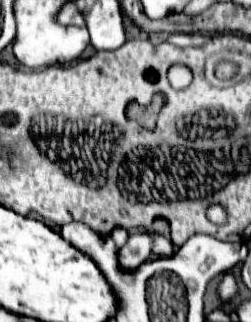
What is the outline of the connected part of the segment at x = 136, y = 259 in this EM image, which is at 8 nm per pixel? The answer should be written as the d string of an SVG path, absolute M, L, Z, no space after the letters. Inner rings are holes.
M152 232L131 234L127 244L119 250L119 266L123 270L135 270L151 254Z

